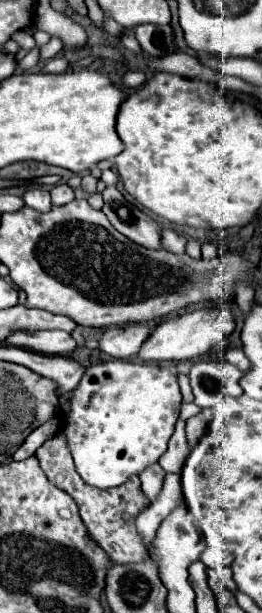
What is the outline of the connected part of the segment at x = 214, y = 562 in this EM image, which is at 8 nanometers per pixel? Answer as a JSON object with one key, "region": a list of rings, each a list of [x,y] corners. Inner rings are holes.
{"region":[[[207,548],[203,554],[201,554],[201,562],[209,568],[219,568],[219,566],[231,566],[233,562],[233,554],[229,550],[213,550],[213,548]]]}

